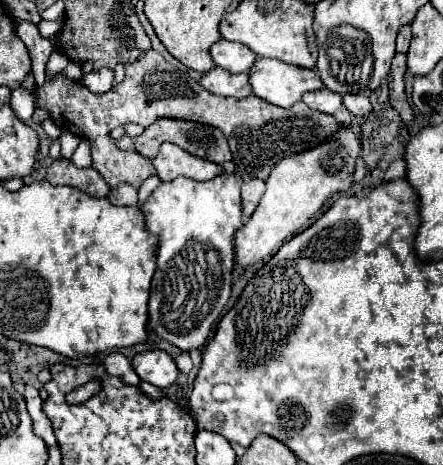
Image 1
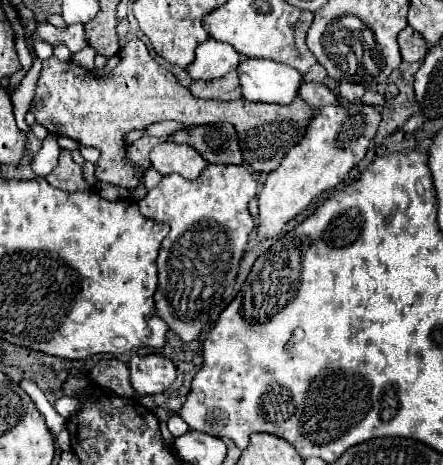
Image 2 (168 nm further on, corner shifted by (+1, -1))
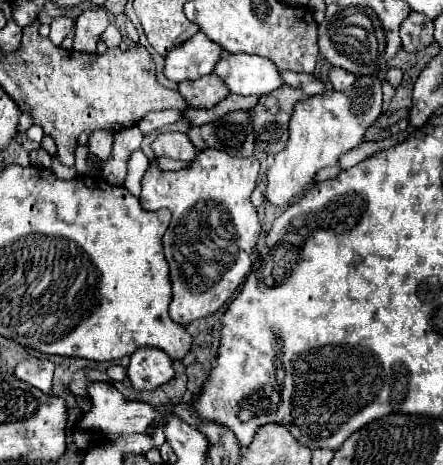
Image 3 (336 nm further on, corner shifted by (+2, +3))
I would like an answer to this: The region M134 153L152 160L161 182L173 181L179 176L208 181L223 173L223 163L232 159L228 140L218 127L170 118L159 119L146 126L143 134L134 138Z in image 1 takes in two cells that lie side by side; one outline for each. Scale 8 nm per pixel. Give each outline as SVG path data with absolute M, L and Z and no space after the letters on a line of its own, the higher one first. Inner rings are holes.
M170 118L159 119L152 125L146 126L143 134L134 138L134 153L141 154L152 160L156 157L157 152L159 152L159 146L165 142L178 145L181 149L187 151L187 153L201 157L201 159L207 159L207 161L212 161L212 163L216 163L217 165L223 165L223 163L232 159L228 140L218 127Z
M169 142L159 146L159 152L152 162L161 182L173 181L179 176L203 182L224 172L222 165L191 155Z

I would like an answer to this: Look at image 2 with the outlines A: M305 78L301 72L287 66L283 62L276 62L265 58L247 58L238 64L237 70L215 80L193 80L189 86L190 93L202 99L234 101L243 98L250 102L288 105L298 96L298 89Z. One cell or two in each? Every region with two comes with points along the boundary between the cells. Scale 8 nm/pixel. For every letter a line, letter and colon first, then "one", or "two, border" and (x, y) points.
A: two, border (237, 70), (239, 84), (242, 97)

